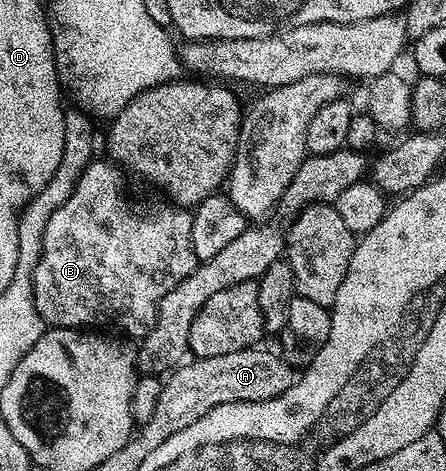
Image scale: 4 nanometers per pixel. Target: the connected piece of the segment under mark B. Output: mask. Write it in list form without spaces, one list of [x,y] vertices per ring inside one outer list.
[[[108,159],[90,161],[89,166],[83,171],[83,175],[79,175],[71,195],[54,211],[51,219],[47,221],[47,227],[43,233],[43,251],[33,272],[35,307],[46,326],[59,329],[84,330],[86,327],[101,327],[97,325],[114,325],[115,328],[122,329],[123,332],[137,337],[136,339],[144,339],[151,331],[151,327],[155,327],[155,319],[157,318],[159,303],[163,299],[163,295],[167,295],[167,291],[171,291],[171,287],[179,287],[179,283],[183,283],[183,279],[187,279],[187,275],[191,275],[191,271],[197,269],[199,262],[195,251],[191,247],[192,212],[188,208],[174,205],[165,199],[149,201],[146,205],[141,201],[132,201],[125,194],[125,180],[127,180],[127,177],[120,165],[115,165]]]

